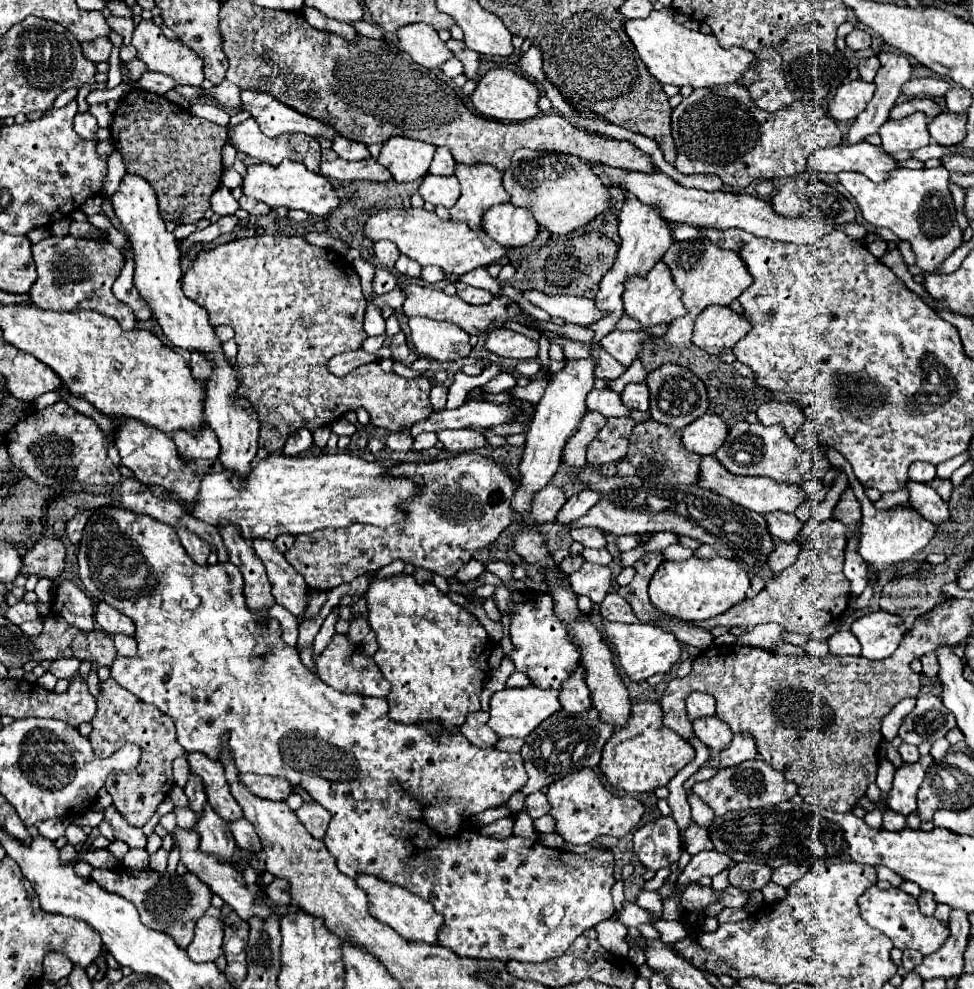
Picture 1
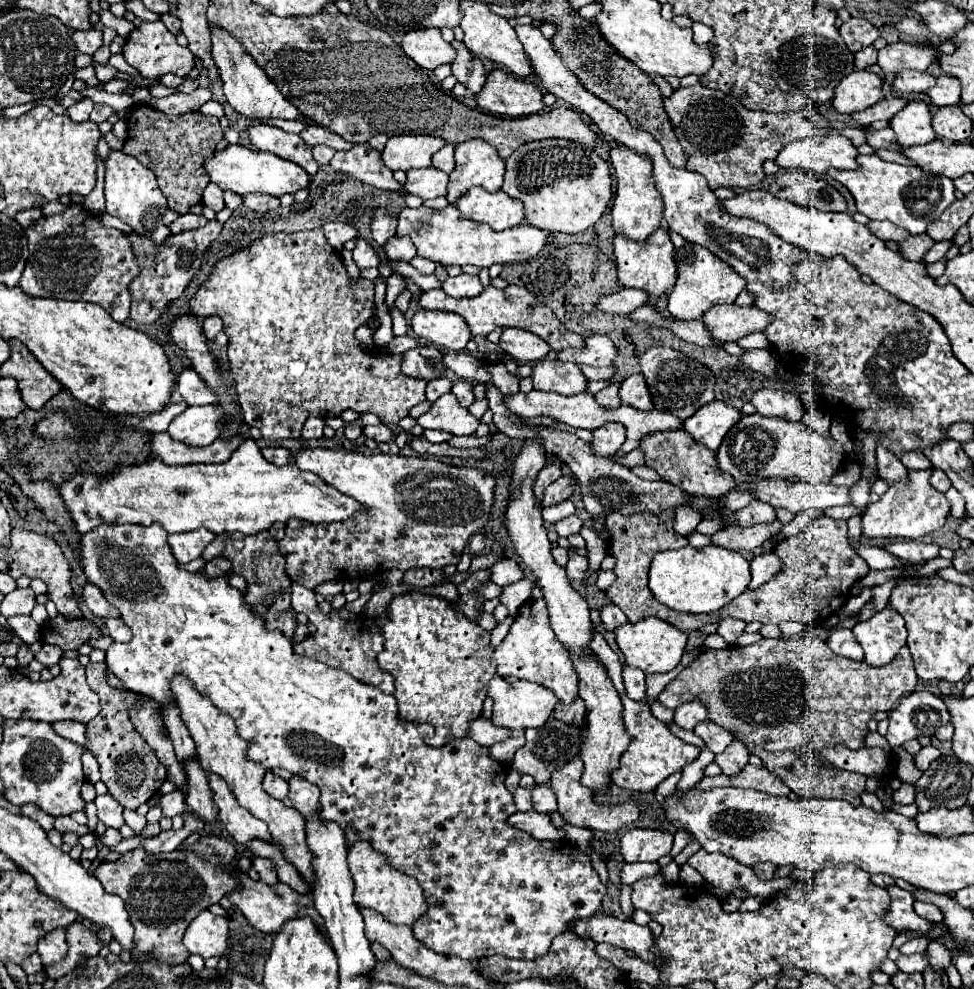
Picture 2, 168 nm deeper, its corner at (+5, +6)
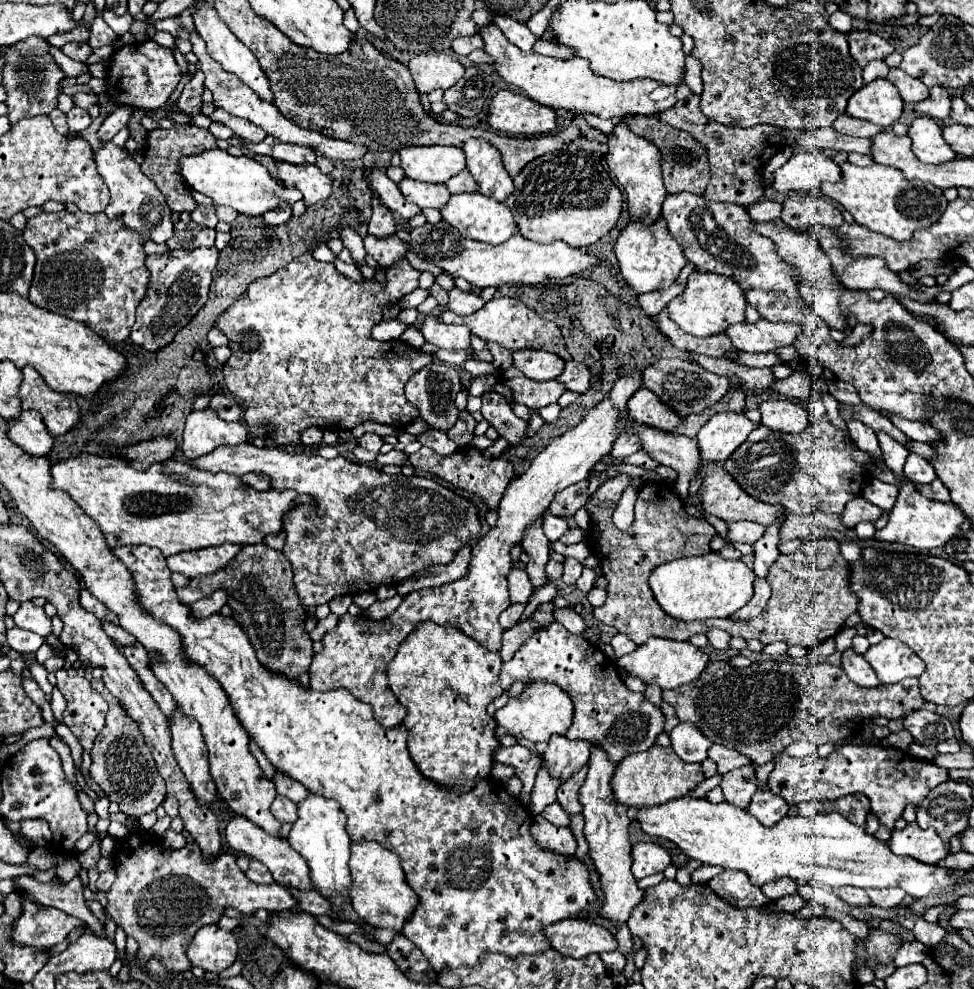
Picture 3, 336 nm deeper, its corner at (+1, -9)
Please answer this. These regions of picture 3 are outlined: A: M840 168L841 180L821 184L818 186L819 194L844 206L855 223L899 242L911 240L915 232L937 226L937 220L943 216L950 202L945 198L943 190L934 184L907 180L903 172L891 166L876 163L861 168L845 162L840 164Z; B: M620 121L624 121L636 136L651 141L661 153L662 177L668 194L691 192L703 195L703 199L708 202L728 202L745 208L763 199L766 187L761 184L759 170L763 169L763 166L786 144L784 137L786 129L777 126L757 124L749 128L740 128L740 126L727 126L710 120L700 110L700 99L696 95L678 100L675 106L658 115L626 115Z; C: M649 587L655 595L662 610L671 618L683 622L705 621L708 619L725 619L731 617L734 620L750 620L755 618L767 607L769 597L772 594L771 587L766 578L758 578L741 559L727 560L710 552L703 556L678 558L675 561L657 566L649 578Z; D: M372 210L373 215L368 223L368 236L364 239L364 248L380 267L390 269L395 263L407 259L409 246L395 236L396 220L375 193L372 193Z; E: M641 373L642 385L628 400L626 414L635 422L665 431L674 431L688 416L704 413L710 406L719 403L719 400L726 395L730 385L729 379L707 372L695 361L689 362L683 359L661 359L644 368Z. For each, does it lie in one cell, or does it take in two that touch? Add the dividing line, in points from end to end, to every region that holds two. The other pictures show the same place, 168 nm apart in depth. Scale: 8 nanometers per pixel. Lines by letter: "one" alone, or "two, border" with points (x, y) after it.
A: one
B: two, border (657, 116), (667, 123), (686, 131), (706, 152), (709, 180), (703, 194)
C: two, border (755, 576), (752, 581), (753, 593), (750, 600), (729, 616)
D: two, border (368, 235), (373, 235), (379, 239), (389, 238), (394, 235)
E: two, border (642, 385), (650, 389), (682, 420)

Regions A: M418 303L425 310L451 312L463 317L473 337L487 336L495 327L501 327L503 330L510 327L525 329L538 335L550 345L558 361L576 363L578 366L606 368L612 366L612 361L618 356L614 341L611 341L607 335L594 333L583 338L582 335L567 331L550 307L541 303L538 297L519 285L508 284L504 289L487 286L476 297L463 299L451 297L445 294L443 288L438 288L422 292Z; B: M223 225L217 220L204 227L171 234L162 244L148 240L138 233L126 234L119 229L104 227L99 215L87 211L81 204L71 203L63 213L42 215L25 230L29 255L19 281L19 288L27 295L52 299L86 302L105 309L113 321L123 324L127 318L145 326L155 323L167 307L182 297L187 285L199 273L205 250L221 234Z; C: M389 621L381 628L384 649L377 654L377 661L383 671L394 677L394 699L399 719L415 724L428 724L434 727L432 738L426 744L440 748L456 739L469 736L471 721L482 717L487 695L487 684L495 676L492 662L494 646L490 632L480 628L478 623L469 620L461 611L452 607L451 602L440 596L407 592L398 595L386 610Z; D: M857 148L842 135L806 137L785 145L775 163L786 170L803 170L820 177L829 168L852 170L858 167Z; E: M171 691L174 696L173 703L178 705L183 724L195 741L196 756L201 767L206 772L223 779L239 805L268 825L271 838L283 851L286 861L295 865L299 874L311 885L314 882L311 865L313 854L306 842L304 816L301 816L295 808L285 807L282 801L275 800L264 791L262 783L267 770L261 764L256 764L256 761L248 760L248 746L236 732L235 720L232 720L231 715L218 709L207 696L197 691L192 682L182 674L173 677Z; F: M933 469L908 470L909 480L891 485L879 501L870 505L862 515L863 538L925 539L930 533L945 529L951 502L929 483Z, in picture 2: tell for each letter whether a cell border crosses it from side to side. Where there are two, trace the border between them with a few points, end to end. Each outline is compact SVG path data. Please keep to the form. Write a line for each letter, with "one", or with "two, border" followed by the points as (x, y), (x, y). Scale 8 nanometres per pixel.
A: two, border (584, 338), (582, 346), (579, 348), (567, 347), (553, 353)
B: two, border (128, 234), (132, 253), (140, 268), (140, 272), (129, 284), (130, 317)
C: one
D: one
E: one
F: one

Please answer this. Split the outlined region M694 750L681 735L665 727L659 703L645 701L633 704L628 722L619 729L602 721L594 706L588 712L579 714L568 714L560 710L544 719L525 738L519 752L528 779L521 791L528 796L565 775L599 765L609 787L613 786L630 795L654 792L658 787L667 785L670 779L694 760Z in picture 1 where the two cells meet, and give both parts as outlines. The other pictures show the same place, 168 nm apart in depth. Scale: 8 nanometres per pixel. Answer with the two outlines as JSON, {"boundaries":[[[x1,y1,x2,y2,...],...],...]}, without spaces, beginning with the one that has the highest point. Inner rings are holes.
{"boundaries":[[[645,701,638,702,631,706,631,715,628,722,619,729,616,729,612,736,607,739,602,750,599,769,609,782,609,787,614,787,621,791,626,791,630,795,638,793,654,792,658,787,667,785,670,779,681,771,688,763,694,760,694,747,683,739,681,735,672,729,665,727,663,722,663,712,659,703]],[[591,706,588,712,579,714,568,714,563,710,556,711,555,714,544,719,536,730,525,738,524,746,519,751,528,774,527,783,521,790,522,794,528,796,537,793,565,775,598,766,604,745,615,730,616,728,600,719,598,710,594,706]]]}

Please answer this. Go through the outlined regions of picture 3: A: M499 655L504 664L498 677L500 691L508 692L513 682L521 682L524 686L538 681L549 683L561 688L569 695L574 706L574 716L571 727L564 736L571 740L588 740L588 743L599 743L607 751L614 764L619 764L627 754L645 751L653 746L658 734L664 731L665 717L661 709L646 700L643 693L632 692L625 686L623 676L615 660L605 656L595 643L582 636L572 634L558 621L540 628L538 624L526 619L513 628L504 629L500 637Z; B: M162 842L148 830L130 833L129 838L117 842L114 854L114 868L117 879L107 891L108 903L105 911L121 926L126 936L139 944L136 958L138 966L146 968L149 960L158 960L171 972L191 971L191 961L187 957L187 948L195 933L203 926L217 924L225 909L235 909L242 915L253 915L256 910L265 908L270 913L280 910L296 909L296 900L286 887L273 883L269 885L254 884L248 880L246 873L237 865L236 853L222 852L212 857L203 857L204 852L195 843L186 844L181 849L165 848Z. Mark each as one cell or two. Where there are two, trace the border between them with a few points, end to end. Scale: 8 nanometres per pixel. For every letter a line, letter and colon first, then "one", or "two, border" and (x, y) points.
A: two, border (540, 628), (520, 646), (504, 663)
B: one

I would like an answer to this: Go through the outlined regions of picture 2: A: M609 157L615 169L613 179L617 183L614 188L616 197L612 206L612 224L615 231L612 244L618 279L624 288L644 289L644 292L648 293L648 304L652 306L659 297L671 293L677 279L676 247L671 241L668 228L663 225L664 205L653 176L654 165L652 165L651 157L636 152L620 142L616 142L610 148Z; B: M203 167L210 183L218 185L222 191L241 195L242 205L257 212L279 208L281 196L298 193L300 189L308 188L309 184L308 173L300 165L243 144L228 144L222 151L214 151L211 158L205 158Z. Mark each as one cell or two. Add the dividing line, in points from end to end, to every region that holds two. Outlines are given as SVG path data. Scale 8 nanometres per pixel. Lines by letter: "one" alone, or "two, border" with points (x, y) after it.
A: two, border (662, 225), (645, 239), (641, 240), (631, 239), (622, 233), (615, 234)
B: two, border (241, 197), (244, 194), (256, 192), (270, 194), (279, 198)

